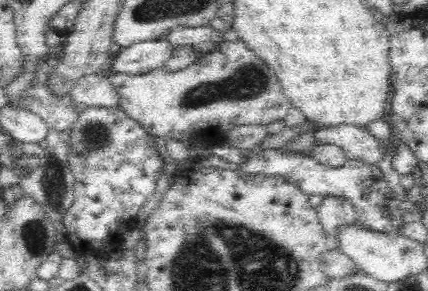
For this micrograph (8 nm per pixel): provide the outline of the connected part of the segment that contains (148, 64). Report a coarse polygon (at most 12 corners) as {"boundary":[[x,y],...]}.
{"boundary":[[167,38],[122,48],[114,74],[143,75],[162,68],[178,46]]}

